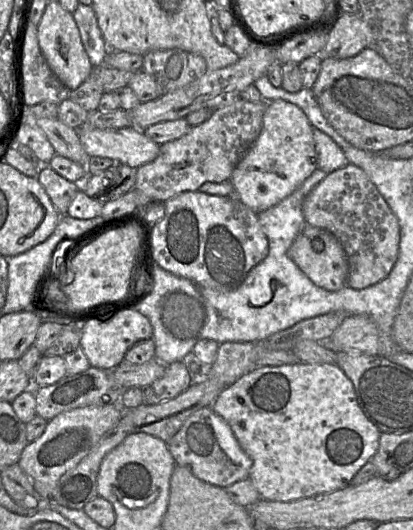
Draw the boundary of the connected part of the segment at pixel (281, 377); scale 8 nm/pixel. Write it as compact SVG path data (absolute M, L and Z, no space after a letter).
M298 361L294 364L283 366L256 367L240 377L232 385L227 386L214 400L211 408L230 426L240 447L249 458L251 458L252 466L249 470L248 479L252 481L257 489L261 497L260 499L268 501L290 502L342 489L346 487L355 474L372 459L379 446L381 432L363 412L358 403L351 381L336 364L310 364Z

